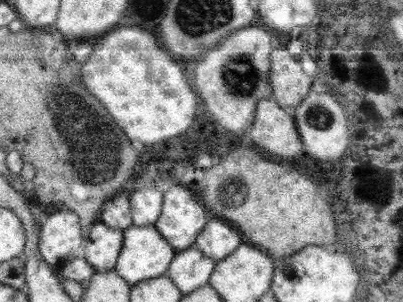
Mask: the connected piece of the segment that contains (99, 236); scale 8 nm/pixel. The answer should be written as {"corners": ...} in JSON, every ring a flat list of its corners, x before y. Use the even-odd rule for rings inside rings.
{"corners":[[97,222,90,231,89,238,81,254,87,262,91,262,97,272,111,270,123,247,124,233,122,230,111,229,103,222]]}

